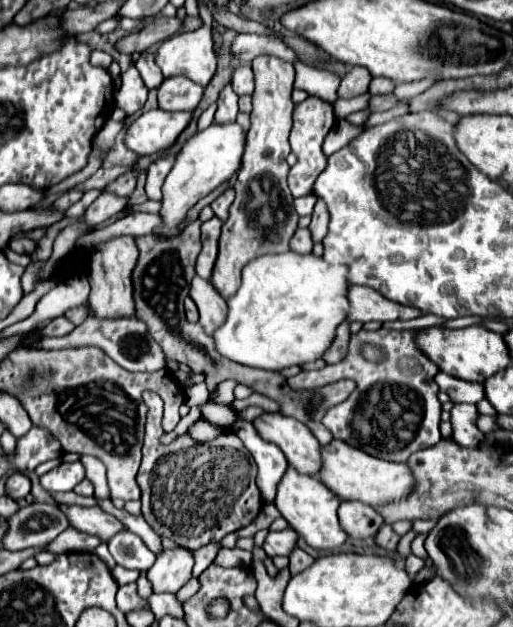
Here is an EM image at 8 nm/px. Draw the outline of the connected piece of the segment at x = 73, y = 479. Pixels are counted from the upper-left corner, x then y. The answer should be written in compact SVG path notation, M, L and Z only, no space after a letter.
M65 462L41 476L41 486L47 492L69 492L85 478L81 462Z

